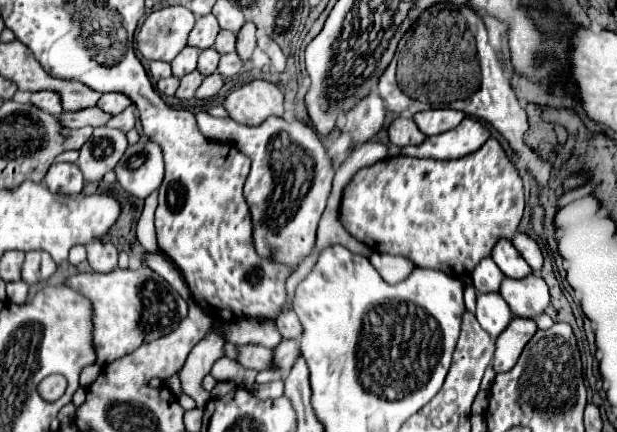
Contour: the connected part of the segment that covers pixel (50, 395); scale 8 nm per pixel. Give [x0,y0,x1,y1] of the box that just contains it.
[39,375,67,402]

